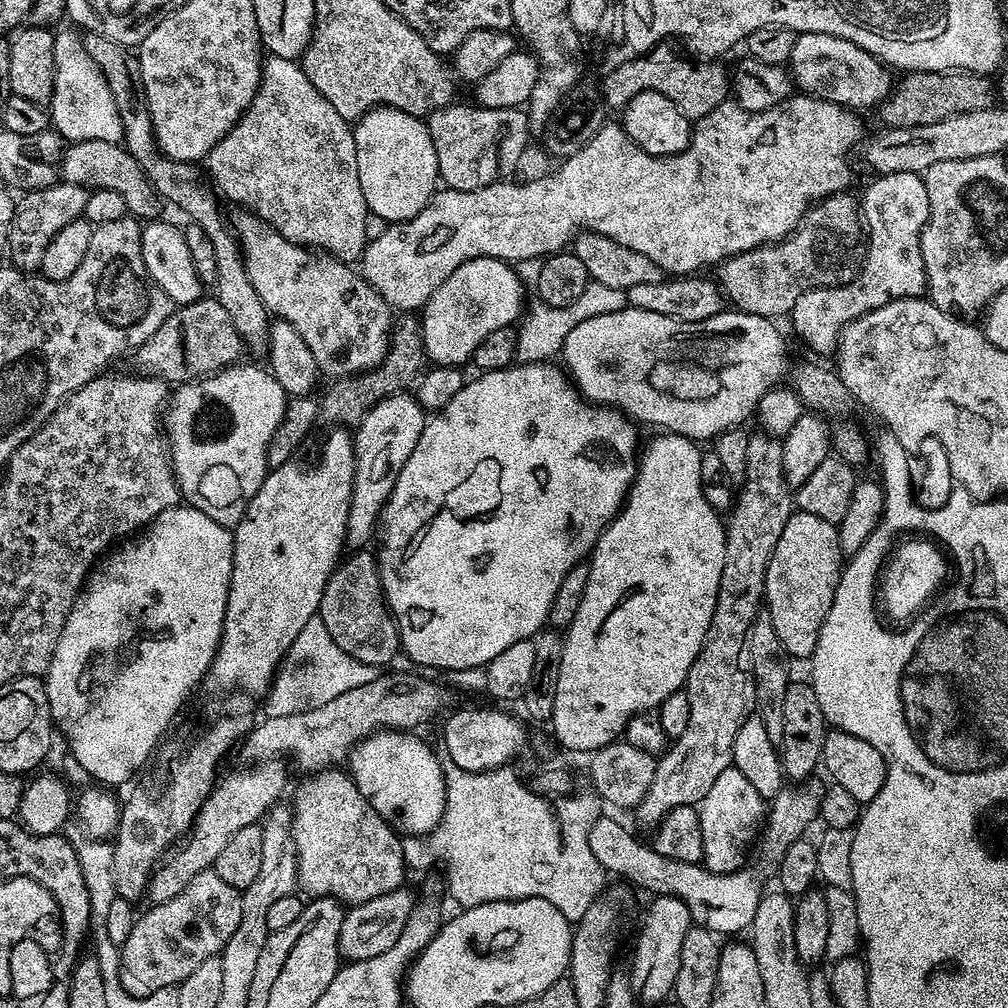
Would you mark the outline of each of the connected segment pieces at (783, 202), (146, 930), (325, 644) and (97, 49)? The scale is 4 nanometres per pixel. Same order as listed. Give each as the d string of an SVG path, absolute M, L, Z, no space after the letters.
M793 94L781 104L761 112L751 112L738 102L725 102L714 110L710 110L710 114L695 121L692 141L688 143L688 149L676 156L646 154L646 150L642 150L624 133L624 129L619 123L609 124L608 122L599 128L578 154L565 159L559 165L561 168L557 172L550 173L549 176L540 176L537 180L526 181L525 184L511 184L513 182L511 179L504 178L490 186L482 186L478 190L454 190L445 187L443 190L437 191L428 205L418 214L414 214L414 218L389 223L385 227L388 228L385 232L380 232L377 236L375 233L369 239L364 246L362 275L370 286L374 286L374 290L378 290L378 294L388 303L389 308L399 310L404 314L412 314L423 309L430 294L434 294L434 290L444 287L446 278L450 278L450 274L454 274L454 270L458 270L458 266L462 266L464 260L473 260L479 256L489 256L505 262L547 258L553 252L565 251L581 230L597 232L621 243L622 246L629 247L632 251L646 255L650 261L661 268L664 274L675 274L677 277L696 274L701 270L708 270L704 268L710 267L711 264L719 265L729 256L752 252L755 248L761 248L763 244L774 244L778 240L785 240L800 225L812 205L819 204L828 196L836 196L839 192L848 192L850 188L848 183L852 180L852 164L848 161L848 155L851 154L852 147L856 143L858 143L857 145L861 143L860 131L864 128L863 122L856 116L859 115L851 108L843 108L841 104L807 94Z
M209 870L190 878L186 890L170 898L170 902L152 904L149 909L149 912L141 911L137 915L134 930L130 930L130 938L119 945L120 984L132 996L149 996L163 988L178 986L190 978L190 974L194 974L202 962L219 957L242 918L242 892L230 886L230 882L222 882L215 870Z
M317 614L310 618L310 622L306 622L306 626L302 626L298 638L294 638L294 642L288 647L288 653L280 661L272 686L263 701L265 713L268 716L285 716L304 712L308 708L326 706L326 702L338 698L338 694L346 694L346 690L354 690L358 686L366 686L366 682L374 682L376 675L376 666L366 665L357 658L352 658L330 638L325 623Z
M85 31L82 39L86 46L86 54L94 58L94 62L102 70L110 86L110 94L114 94L114 106L118 106L118 118L122 118L124 147L136 159L138 166L142 166L142 170L148 175L148 180L157 193L167 203L169 200L170 203L177 204L188 215L189 221L195 222L198 226L202 226L202 230L206 230L210 243L216 247L218 254L218 278L214 285L214 291L216 291L214 299L222 302L226 314L230 314L230 319L234 321L234 330L238 330L245 345L249 349L263 349L268 343L270 313L268 307L262 302L262 298L258 296L258 290L254 290L254 286L250 284L239 243L229 221L223 220L224 212L220 209L219 202L221 201L217 193L207 183L206 185L199 184L200 176L196 173L195 163L172 160L158 151L154 126L150 122L150 110L146 106L144 87L140 81L140 70L137 61L133 57L132 60L128 57L129 49L110 38L99 36L96 32Z

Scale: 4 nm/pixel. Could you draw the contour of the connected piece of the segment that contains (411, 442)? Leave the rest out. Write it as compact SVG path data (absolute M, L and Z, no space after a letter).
M399 392L382 398L382 402L375 404L362 418L362 422L355 425L356 473L346 537L349 549L363 549L368 544L367 540L377 535L380 512L394 490L394 482L398 482L402 466L406 466L406 458L410 458L414 446L418 446L418 438L422 438L425 423L424 407L416 401L415 395Z

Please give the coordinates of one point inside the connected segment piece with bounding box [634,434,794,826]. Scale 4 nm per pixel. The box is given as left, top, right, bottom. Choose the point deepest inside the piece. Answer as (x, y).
(718, 683)

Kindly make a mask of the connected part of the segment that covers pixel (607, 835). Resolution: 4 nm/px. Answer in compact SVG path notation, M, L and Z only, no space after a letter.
M796 782L781 788L778 795L770 801L766 812L766 823L762 828L760 861L756 868L743 866L736 872L716 875L700 864L678 862L666 858L653 850L651 843L635 840L614 817L602 814L588 828L590 851L604 867L605 873L625 876L640 888L652 892L653 897L673 896L690 910L693 925L705 928L724 938L732 938L735 932L747 933L754 922L754 910L765 895L764 875L775 877L780 871L784 850L794 841L801 839L808 823L818 816L818 792L808 782Z

